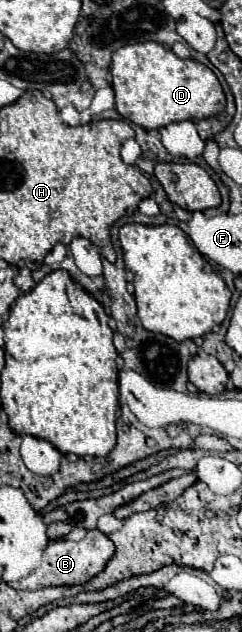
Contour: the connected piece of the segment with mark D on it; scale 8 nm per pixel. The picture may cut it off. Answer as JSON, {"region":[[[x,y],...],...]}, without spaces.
{"region":[[[147,41],[119,47],[111,63],[115,109],[143,129],[159,129],[175,121],[199,121],[225,109],[225,93],[217,75],[203,63],[179,59],[161,43]]]}

